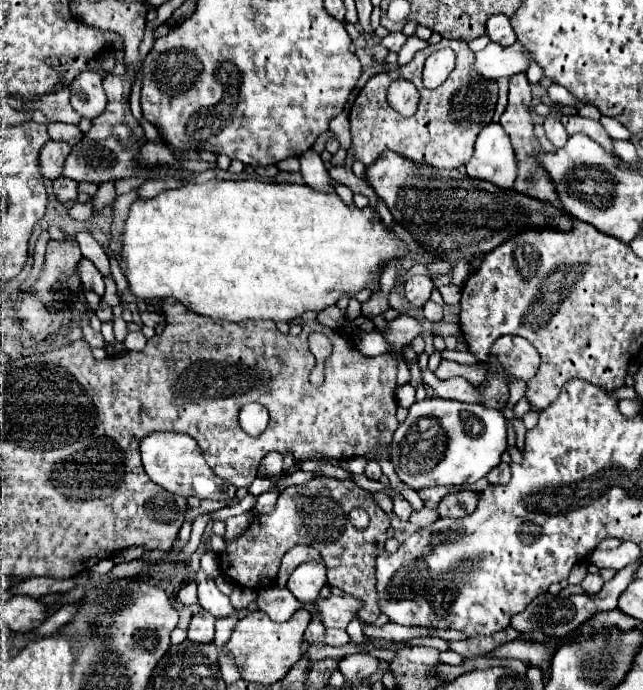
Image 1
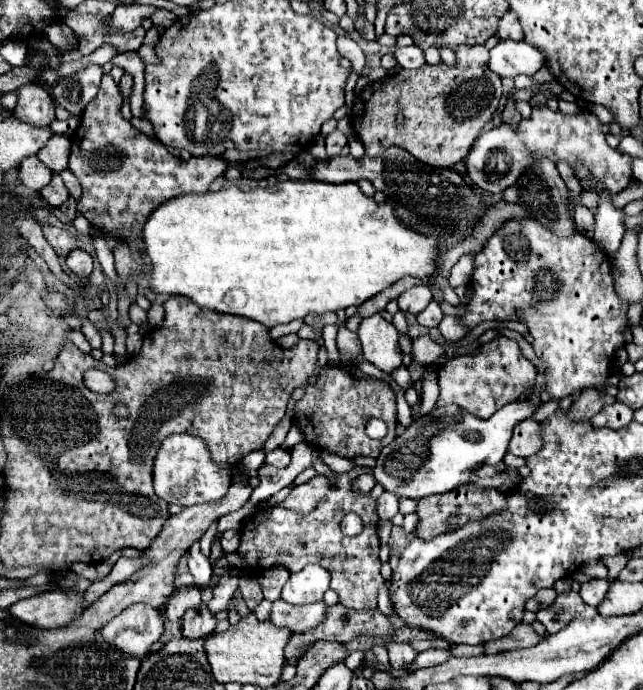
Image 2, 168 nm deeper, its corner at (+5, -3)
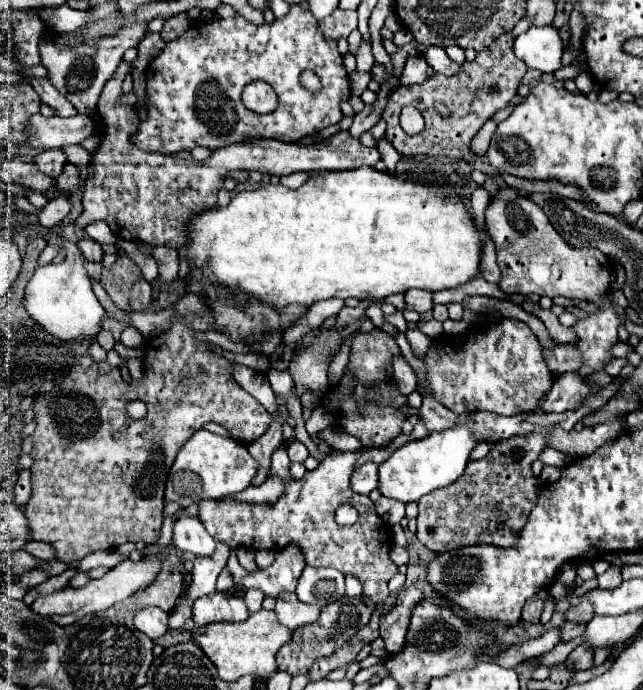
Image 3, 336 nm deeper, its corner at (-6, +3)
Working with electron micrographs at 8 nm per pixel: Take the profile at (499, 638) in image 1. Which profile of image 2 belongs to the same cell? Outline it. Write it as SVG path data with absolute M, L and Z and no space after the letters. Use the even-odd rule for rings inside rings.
M520 623L520 625L516 625L516 629L512 629L512 633L506 635L504 639L486 643L486 645L484 645L484 653L500 653L500 651L508 651L508 649L530 647L530 645L536 645L540 639L542 639L542 637L538 637L530 625Z

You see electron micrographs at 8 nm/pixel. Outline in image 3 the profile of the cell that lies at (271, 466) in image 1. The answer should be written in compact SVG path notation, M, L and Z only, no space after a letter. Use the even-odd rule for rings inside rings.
M293 441L293 443L287 447L287 451L289 451L289 459L291 459L293 463L303 463L303 461L309 457L309 451L307 451L307 447L305 447L301 441Z

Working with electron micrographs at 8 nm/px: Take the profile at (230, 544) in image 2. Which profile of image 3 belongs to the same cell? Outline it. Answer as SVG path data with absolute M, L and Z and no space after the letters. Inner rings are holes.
M293 545L285 547L283 551L276 552L275 561L271 566L266 569L257 569L261 571L255 571L255 573L243 571L243 567L237 560L236 551L237 548L231 549L227 569L233 577L233 583L239 589L257 587L271 597L275 597L281 591L295 591L297 579L305 567L303 553L299 549L295 549Z

